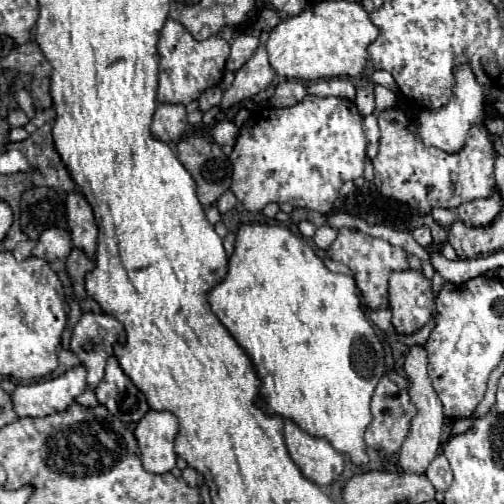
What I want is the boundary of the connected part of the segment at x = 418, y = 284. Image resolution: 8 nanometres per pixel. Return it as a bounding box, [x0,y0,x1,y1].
[389,271,435,333]

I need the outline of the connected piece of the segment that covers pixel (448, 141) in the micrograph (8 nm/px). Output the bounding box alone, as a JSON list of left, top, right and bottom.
[419,63,485,153]

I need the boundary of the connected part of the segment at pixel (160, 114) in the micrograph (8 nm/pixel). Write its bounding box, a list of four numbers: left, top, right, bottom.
[153,103,187,141]

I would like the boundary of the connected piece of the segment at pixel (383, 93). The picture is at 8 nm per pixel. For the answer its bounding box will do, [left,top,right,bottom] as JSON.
[373,85,395,111]

